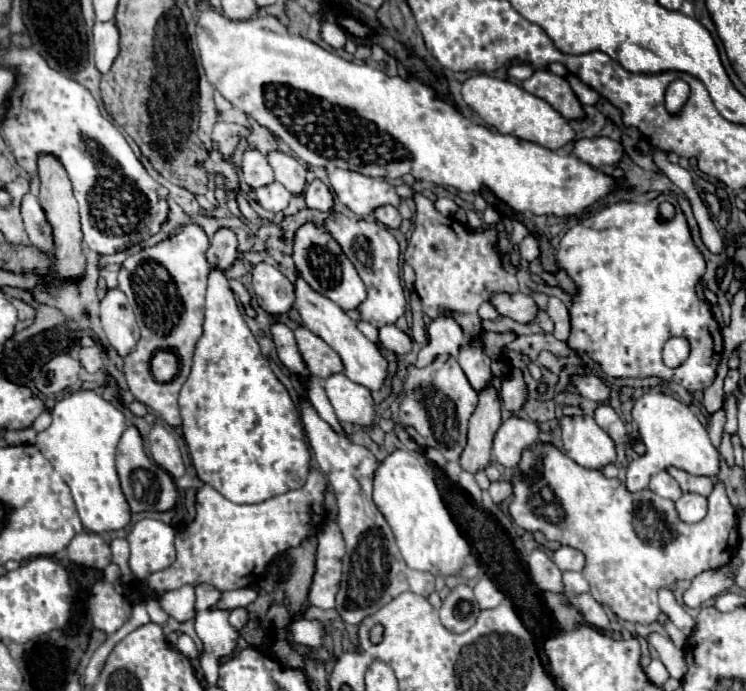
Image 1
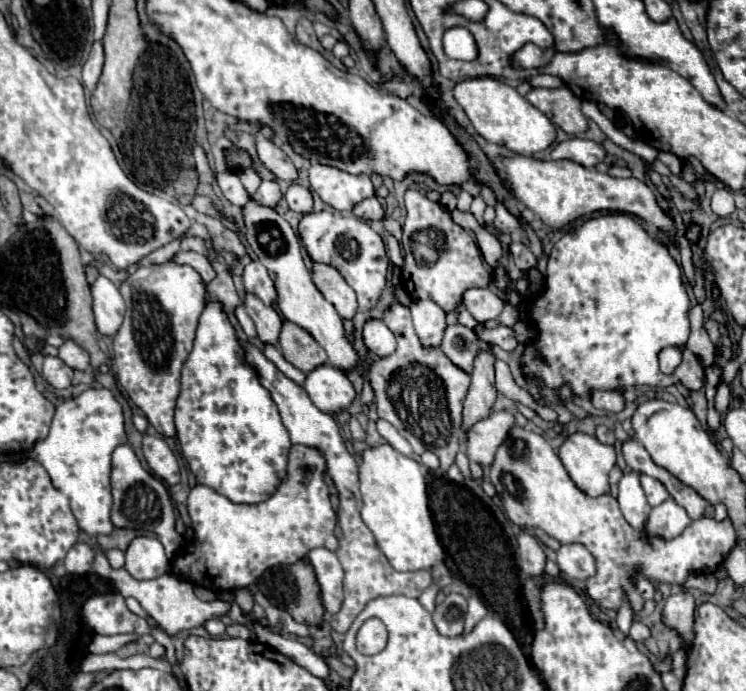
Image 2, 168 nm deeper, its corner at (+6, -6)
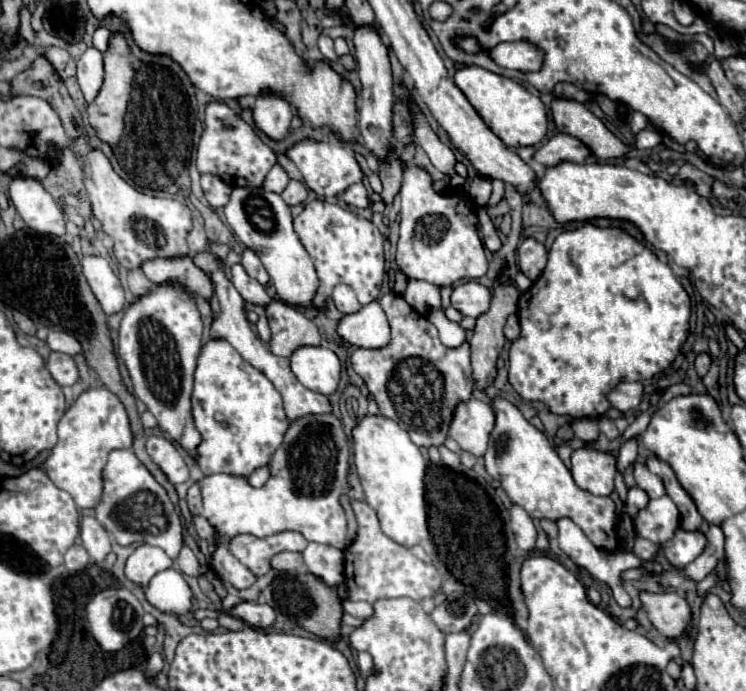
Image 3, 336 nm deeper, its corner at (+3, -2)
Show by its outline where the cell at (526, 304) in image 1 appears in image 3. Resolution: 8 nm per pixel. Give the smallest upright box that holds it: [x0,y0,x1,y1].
[451,280,493,316]

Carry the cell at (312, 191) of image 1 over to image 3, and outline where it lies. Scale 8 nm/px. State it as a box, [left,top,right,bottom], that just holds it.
[281,180,307,206]

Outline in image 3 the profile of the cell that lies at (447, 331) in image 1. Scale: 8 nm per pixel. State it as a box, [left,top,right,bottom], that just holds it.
[403,280,441,316]

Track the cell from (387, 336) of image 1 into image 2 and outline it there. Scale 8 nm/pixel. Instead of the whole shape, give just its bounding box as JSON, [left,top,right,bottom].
[362,320,396,356]

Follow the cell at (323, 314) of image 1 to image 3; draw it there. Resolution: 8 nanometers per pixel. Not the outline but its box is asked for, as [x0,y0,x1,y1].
[225,186,319,310]

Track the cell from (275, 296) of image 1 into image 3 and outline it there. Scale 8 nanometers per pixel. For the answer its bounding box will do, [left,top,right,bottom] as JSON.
[241,250,269,286]

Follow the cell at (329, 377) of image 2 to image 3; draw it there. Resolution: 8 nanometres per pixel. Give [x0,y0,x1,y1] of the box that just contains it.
[291,346,341,394]

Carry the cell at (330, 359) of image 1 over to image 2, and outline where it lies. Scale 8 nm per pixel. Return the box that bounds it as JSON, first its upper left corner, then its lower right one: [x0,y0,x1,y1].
[278,320,326,372]

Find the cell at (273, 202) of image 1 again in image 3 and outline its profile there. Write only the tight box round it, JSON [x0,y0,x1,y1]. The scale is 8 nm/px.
[263,164,289,194]

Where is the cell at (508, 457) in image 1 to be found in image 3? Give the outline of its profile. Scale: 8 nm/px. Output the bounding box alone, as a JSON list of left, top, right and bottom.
[449,398,495,456]

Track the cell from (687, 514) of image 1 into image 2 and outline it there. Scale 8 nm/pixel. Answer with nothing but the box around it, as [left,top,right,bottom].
[646,498,690,540]

